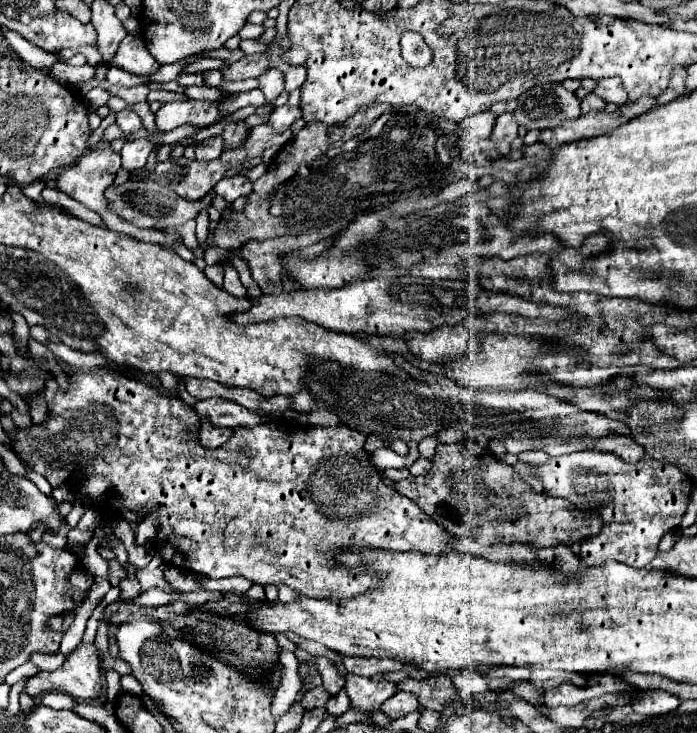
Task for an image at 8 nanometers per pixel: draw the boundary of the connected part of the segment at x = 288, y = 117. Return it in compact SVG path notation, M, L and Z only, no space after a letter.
M280 106L276 110L272 110L272 118L270 118L270 124L276 132L286 132L298 118L302 116L302 110L300 106Z

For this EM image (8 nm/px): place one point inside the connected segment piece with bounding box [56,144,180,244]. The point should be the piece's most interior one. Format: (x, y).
(86, 180)

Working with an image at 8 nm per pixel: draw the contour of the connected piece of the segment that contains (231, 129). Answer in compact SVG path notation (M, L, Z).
M228 122L222 130L222 150L234 150L234 148L240 148L246 138L250 136L250 126L246 126L246 122Z

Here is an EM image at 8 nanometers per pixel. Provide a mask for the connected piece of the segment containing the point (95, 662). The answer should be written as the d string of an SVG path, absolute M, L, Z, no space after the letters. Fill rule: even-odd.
M80 644L70 656L66 656L66 662L58 670L40 672L22 688L22 692L32 698L54 690L70 694L76 700L94 700L102 694L100 660L94 644Z

